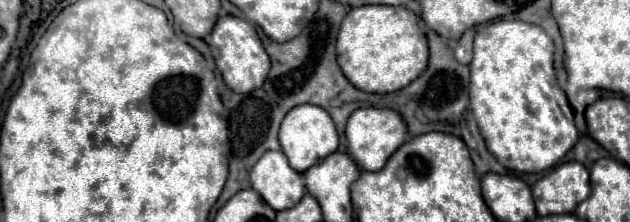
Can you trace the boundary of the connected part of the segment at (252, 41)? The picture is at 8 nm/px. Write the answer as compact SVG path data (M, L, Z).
M235 16L219 18L207 44L213 52L215 66L223 74L227 88L231 88L237 94L247 94L247 92L263 86L263 82L269 74L269 68L271 68L271 60L261 44L255 28L247 20L241 20Z

